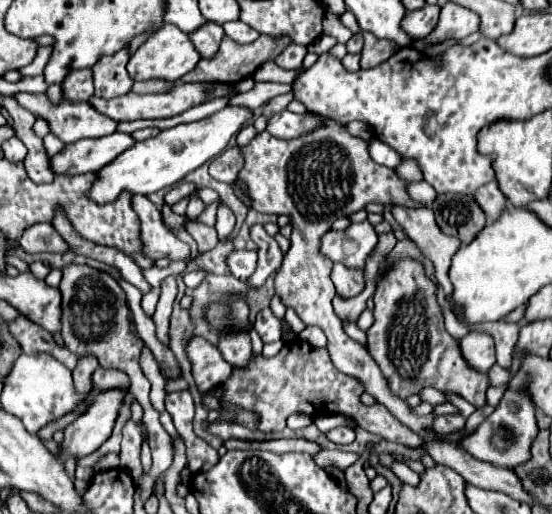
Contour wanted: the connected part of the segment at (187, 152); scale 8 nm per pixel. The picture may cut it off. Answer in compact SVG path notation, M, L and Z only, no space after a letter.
M223 108L209 118L191 124L179 124L175 128L159 132L153 138L135 142L129 150L125 150L113 162L109 162L103 170L95 172L97 182L93 182L91 190L87 192L87 198L103 206L107 202L113 202L123 192L149 196L165 186L177 184L189 172L203 166L211 158L219 156L227 148L231 136L241 130L241 126L249 116L251 116L249 108Z

